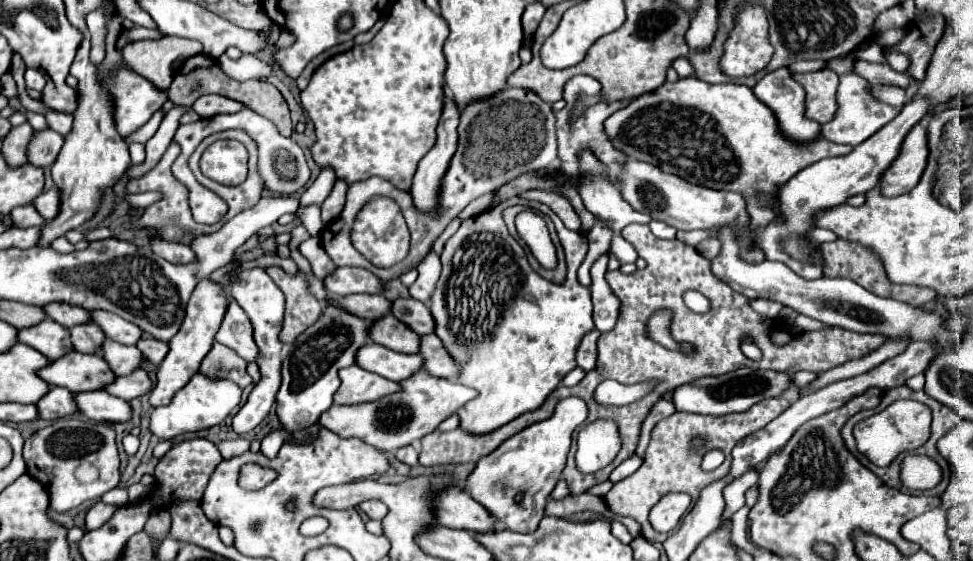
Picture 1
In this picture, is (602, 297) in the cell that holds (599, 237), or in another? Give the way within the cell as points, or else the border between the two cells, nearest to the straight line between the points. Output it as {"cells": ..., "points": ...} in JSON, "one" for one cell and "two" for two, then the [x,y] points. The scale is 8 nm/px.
{"cells":"two","points":[[589,288],[591,286],[591,276],[589,271],[592,267],[592,264],[594,264],[594,262],[603,253],[609,253]]}

